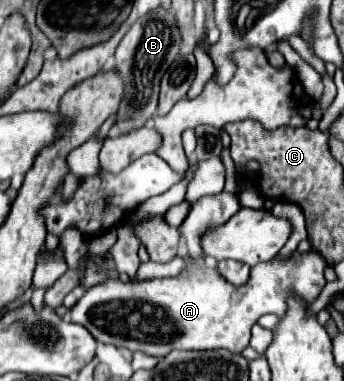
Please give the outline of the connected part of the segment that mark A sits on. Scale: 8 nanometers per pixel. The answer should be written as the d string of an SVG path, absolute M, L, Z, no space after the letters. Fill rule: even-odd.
M298 252L292 254L292 258L280 262L270 260L268 264L258 264L252 268L250 280L244 286L232 286L222 280L222 276L216 272L216 268L208 268L204 260L188 258L188 268L176 276L176 278L154 278L144 282L120 282L120 280L108 280L108 284L98 284L96 288L90 288L70 310L70 322L82 324L98 342L114 344L128 350L142 350L150 356L166 356L172 350L212 350L212 348L226 348L230 352L242 352L248 346L250 340L250 328L256 324L256 320L262 314L274 312L278 318L286 312L286 298L288 298L288 286L296 288L298 296L304 300L314 302L324 288L324 268L326 262L314 252L308 252L300 256Z

